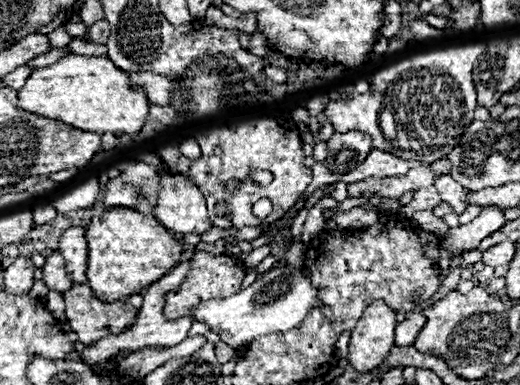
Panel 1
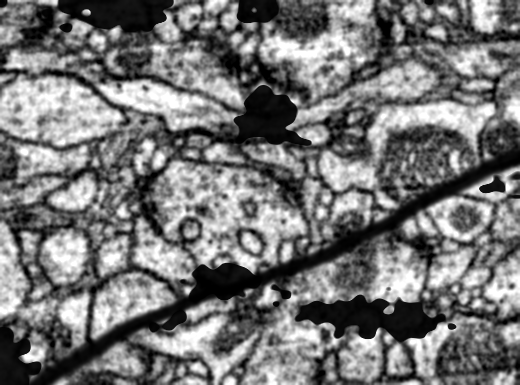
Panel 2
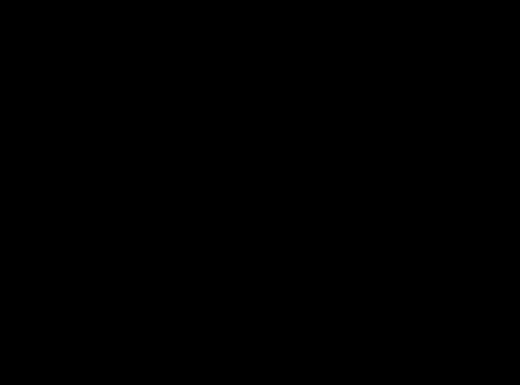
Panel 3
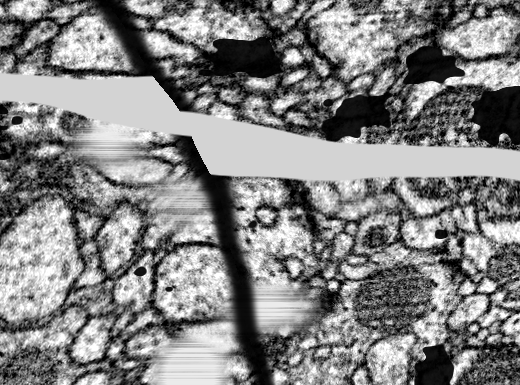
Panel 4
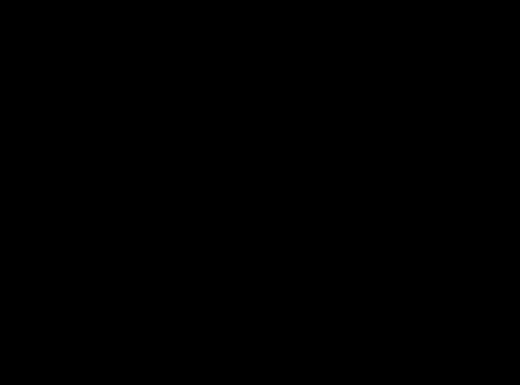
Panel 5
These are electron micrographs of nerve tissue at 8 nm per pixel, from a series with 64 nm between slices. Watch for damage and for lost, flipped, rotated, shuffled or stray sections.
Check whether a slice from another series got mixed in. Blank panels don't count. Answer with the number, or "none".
none

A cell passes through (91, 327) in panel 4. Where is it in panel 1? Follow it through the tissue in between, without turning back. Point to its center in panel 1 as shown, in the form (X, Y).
(19, 279)

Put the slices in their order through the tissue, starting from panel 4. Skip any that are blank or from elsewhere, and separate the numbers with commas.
4, 2, 1

